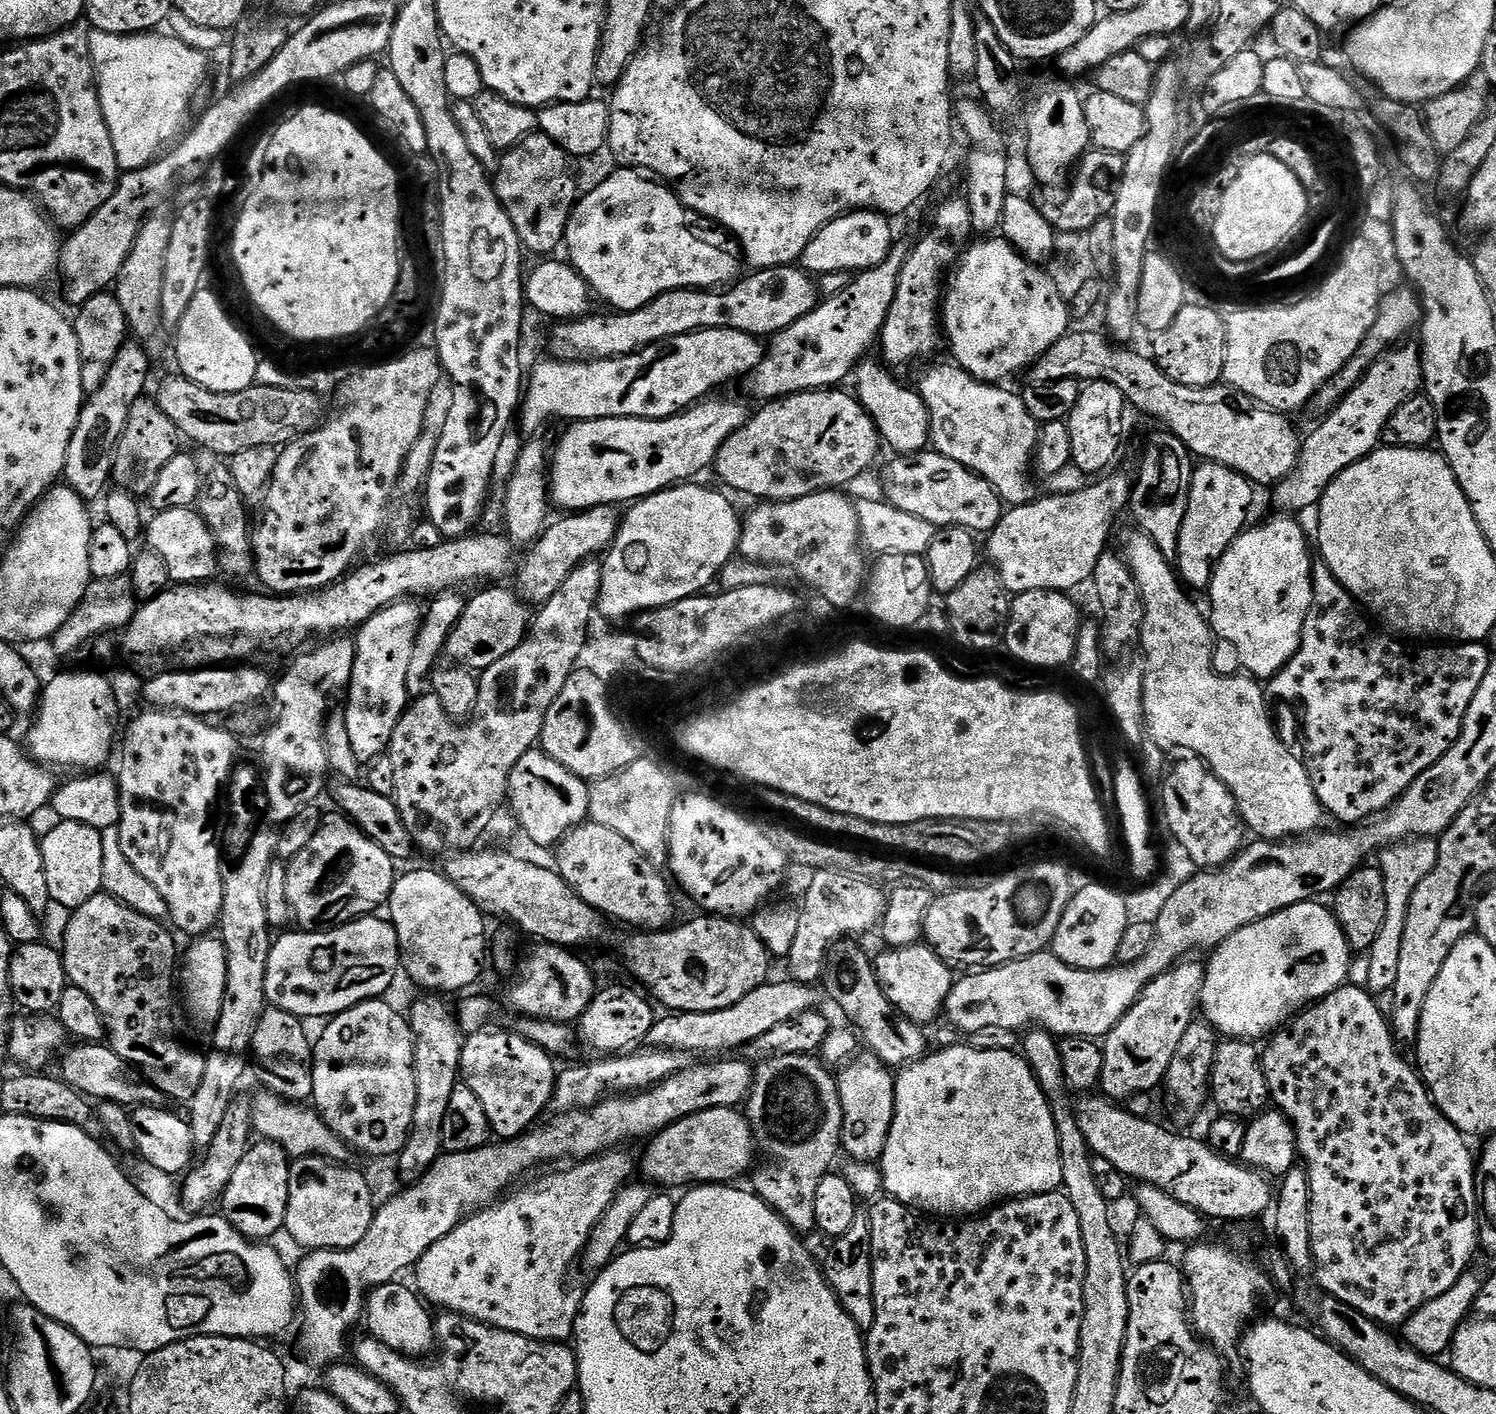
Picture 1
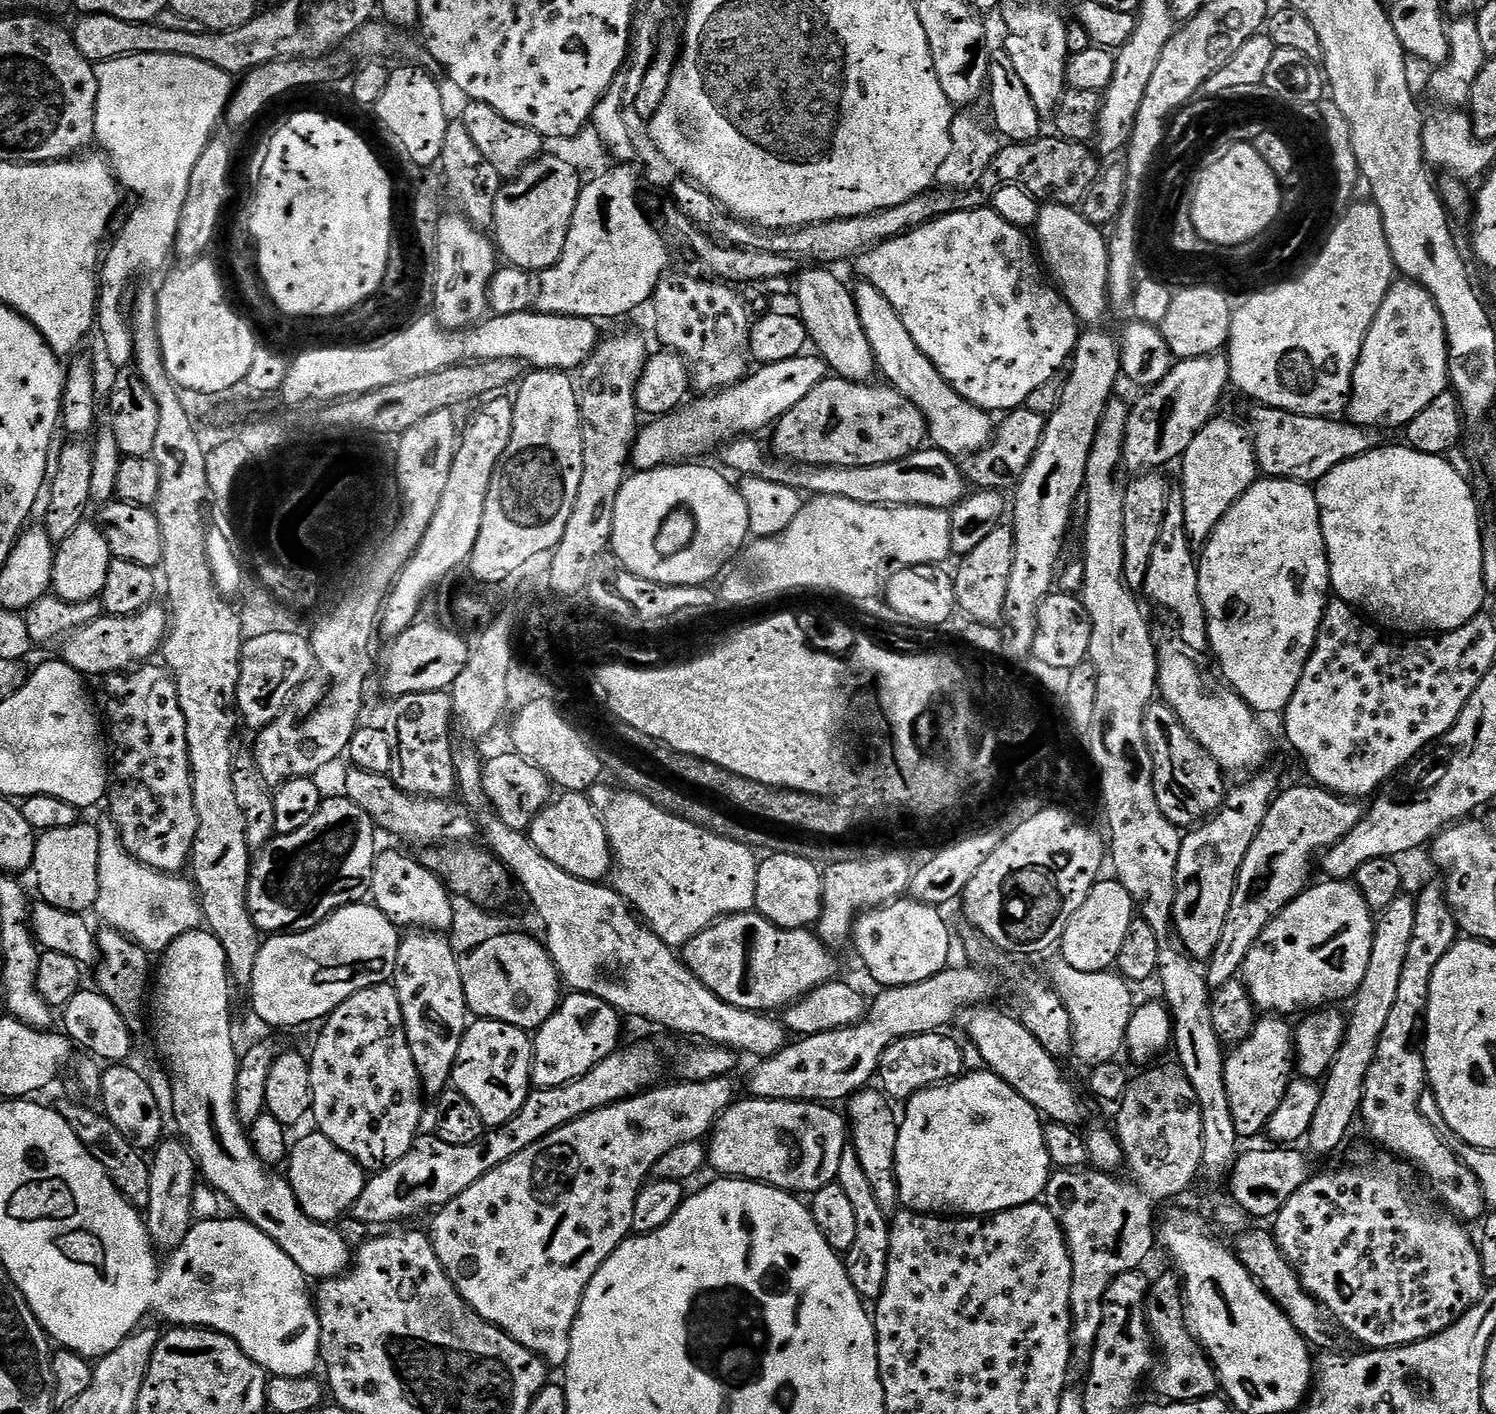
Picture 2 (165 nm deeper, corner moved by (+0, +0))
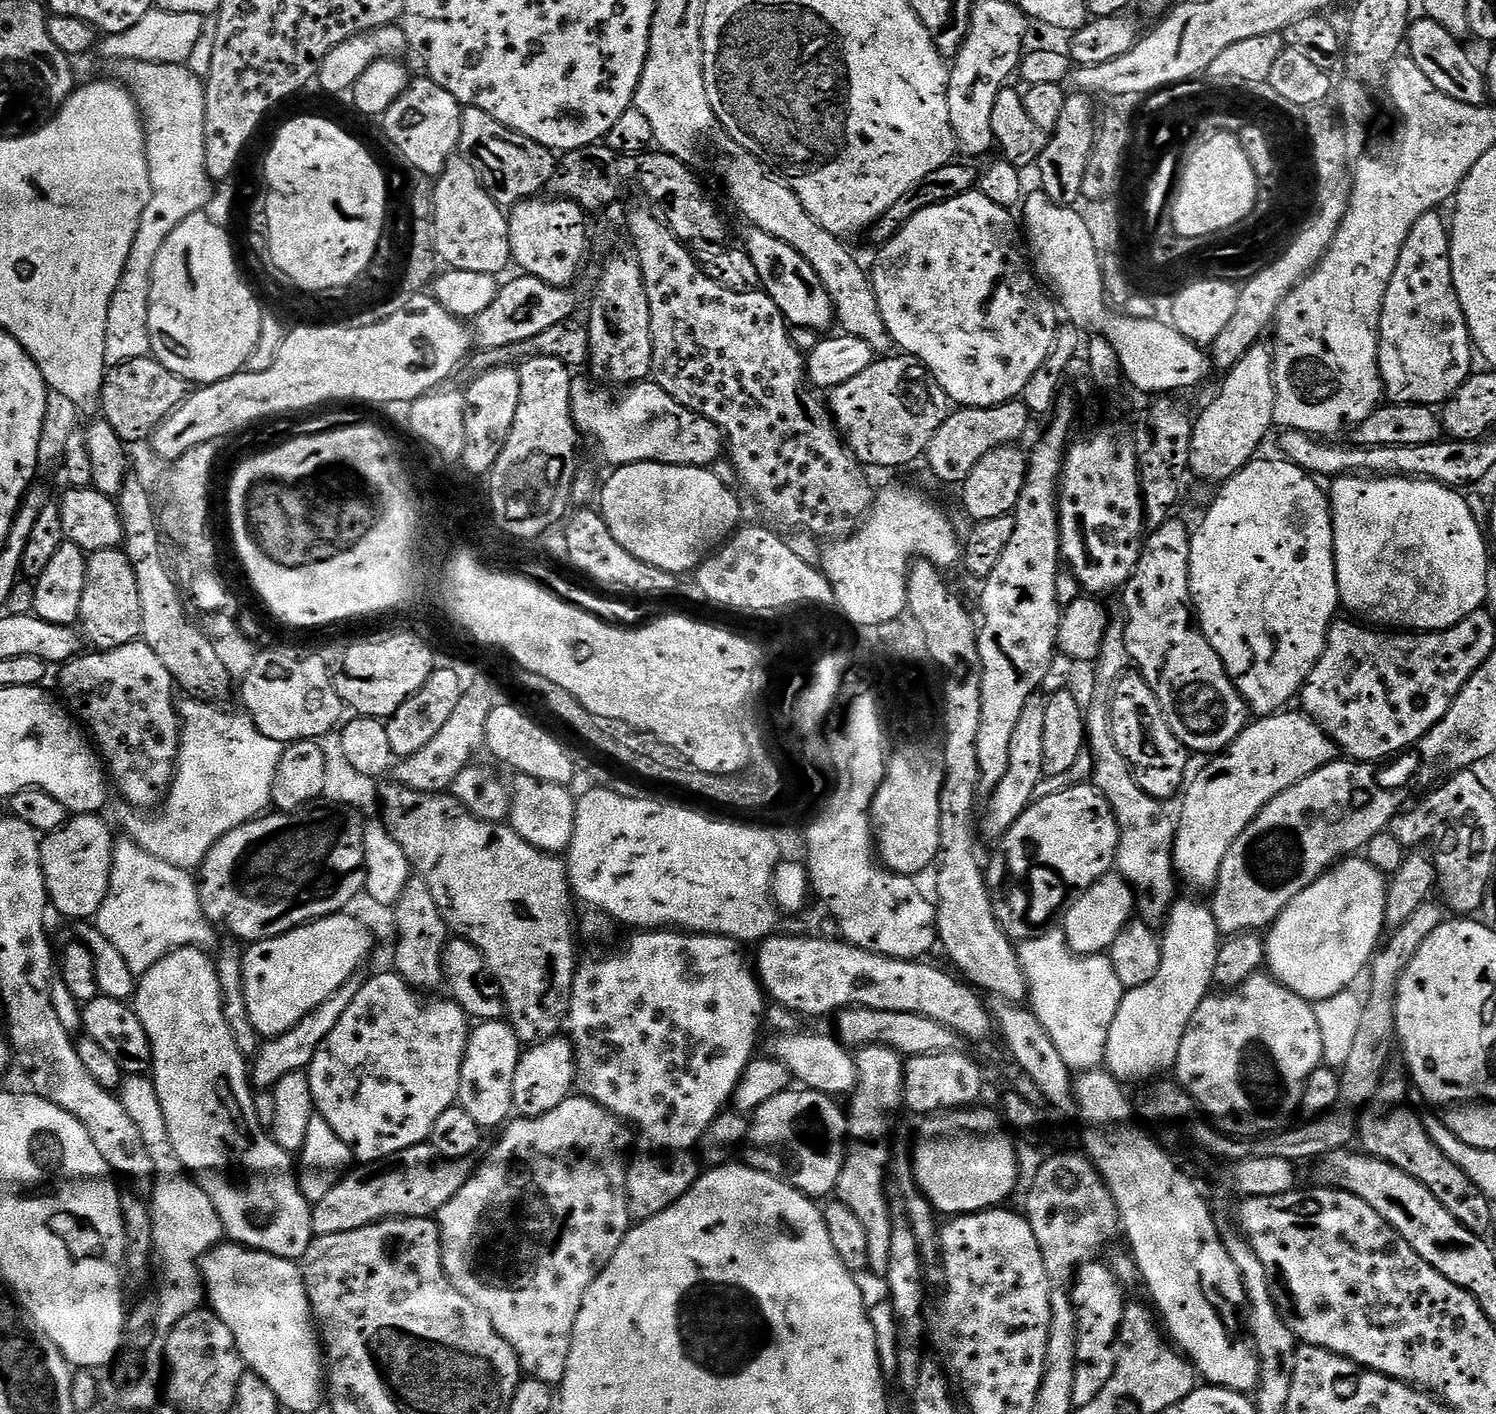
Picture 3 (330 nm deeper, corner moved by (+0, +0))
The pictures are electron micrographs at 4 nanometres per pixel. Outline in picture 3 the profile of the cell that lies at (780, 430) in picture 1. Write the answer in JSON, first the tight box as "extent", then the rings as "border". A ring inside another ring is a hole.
{"extent":[830,354,950,468],"border":[[[907,354],[873,359],[862,374],[831,389],[830,396],[830,415],[841,437],[861,464],[876,468],[900,468],[921,459],[950,411],[942,386],[920,361]]]}

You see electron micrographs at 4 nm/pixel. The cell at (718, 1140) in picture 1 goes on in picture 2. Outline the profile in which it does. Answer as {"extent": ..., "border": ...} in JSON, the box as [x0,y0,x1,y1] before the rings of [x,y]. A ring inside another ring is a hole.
{"extent":[706,1099,850,1194],"border":[[[737,1099],[731,1108],[727,1108],[710,1133],[706,1144],[708,1164],[716,1174],[724,1178],[757,1180],[793,1194],[811,1194],[822,1190],[822,1186],[836,1183],[838,1162],[842,1162],[842,1154],[850,1144],[850,1129],[845,1117],[832,1109],[835,1107],[807,1100],[747,1099]]]}

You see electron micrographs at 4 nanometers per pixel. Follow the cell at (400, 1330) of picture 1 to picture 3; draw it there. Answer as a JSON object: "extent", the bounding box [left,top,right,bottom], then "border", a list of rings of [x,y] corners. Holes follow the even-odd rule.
{"extent":[134,946,314,1262],"border":[[[189,946],[174,950],[166,958],[154,962],[144,976],[139,977],[134,997],[134,1007],[138,1014],[138,1022],[146,1030],[152,1047],[151,1079],[158,1090],[158,1102],[162,1102],[162,1115],[166,1118],[166,1130],[170,1134],[170,1142],[174,1146],[174,1154],[182,1162],[184,1171],[200,1185],[200,1189],[214,1202],[214,1210],[218,1210],[218,1218],[222,1222],[229,1241],[243,1244],[255,1252],[269,1252],[271,1256],[280,1256],[283,1260],[293,1262],[303,1261],[306,1250],[312,1244],[314,1233],[312,1230],[312,1204],[302,1194],[300,1181],[294,1171],[293,1157],[282,1146],[278,1146],[271,1135],[258,1122],[254,1110],[254,1089],[250,1083],[250,1064],[238,1050],[234,1042],[234,1034],[230,1034],[230,1026],[226,1026],[226,1018],[222,1010],[222,994],[218,986],[218,974],[213,957],[205,949]]]}

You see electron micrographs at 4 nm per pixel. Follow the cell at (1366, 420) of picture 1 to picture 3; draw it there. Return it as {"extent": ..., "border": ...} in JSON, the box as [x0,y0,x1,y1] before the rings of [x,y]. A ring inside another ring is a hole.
{"extent":[1380,211,1474,405],"border":[[[1439,211],[1423,212],[1414,222],[1402,254],[1398,254],[1398,266],[1394,266],[1394,278],[1386,286],[1386,298],[1382,302],[1380,315],[1380,376],[1384,380],[1387,399],[1394,404],[1443,405],[1468,381],[1473,371],[1474,345],[1468,333],[1468,323],[1454,290],[1454,278],[1450,266],[1449,225],[1440,217]]]}

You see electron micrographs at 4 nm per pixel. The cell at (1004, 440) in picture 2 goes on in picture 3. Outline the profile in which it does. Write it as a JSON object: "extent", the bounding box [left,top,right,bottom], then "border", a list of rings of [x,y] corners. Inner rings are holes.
{"extent":[926,398,1033,485],"border":[[[1017,398],[989,408],[961,408],[949,411],[946,422],[938,426],[938,434],[930,442],[926,453],[928,468],[944,484],[963,485],[974,466],[995,448],[1007,448],[1020,442],[1028,423],[1033,423],[1032,411]]]}

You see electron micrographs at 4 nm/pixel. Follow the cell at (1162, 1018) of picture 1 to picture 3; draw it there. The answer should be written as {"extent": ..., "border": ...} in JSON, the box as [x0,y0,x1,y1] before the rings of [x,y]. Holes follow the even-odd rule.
{"extent":[1172,710,1338,890],"border":[[[1281,710],[1279,712],[1273,712],[1270,716],[1261,716],[1253,719],[1247,728],[1241,730],[1238,734],[1238,738],[1234,738],[1234,742],[1231,746],[1224,749],[1223,752],[1213,755],[1211,759],[1209,759],[1212,761],[1210,761],[1196,777],[1193,775],[1190,783],[1183,789],[1182,801],[1184,800],[1184,805],[1181,806],[1180,816],[1178,815],[1178,819],[1176,820],[1176,837],[1174,838],[1174,850],[1172,851],[1173,869],[1177,877],[1179,877],[1183,883],[1185,880],[1186,883],[1193,884],[1196,888],[1208,888],[1207,890],[1215,889],[1216,883],[1218,882],[1218,874],[1222,870],[1222,862],[1225,860],[1228,851],[1234,846],[1234,838],[1238,838],[1238,834],[1242,834],[1242,830],[1246,830],[1246,826],[1250,826],[1250,824],[1254,822],[1259,812],[1262,811],[1272,799],[1277,798],[1283,791],[1290,790],[1292,786],[1298,782],[1302,782],[1304,778],[1309,778],[1310,774],[1314,774],[1320,767],[1324,767],[1337,759],[1338,749],[1336,743],[1334,743],[1303,710],[1292,711],[1293,710]]]}

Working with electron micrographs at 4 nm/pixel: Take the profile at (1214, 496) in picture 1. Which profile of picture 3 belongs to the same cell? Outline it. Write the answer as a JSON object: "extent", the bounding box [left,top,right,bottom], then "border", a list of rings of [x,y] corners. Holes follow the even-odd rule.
{"extent":[1190,342,1276,486],"border":[[[1261,342],[1250,346],[1250,350],[1246,350],[1246,354],[1242,354],[1242,358],[1238,358],[1236,365],[1230,369],[1223,377],[1224,385],[1220,388],[1220,393],[1209,402],[1204,408],[1204,413],[1201,416],[1197,415],[1194,420],[1194,427],[1192,430],[1192,453],[1190,454],[1190,472],[1193,477],[1196,476],[1200,480],[1209,480],[1215,486],[1223,485],[1224,481],[1228,480],[1234,474],[1238,474],[1238,470],[1242,470],[1249,464],[1250,461],[1257,455],[1256,452],[1260,448],[1260,443],[1268,436],[1268,431],[1274,428],[1274,410],[1276,409],[1276,373],[1274,371],[1274,348],[1271,343]]]}

